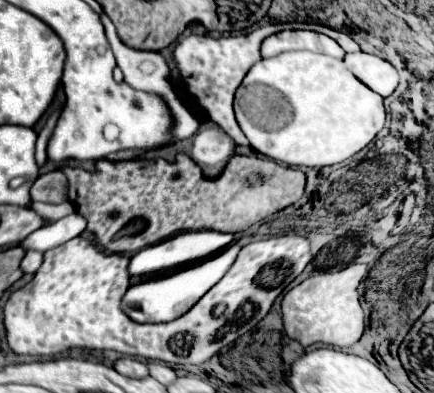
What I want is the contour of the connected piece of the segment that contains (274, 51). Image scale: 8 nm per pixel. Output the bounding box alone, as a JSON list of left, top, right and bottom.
[263,31,345,59]

